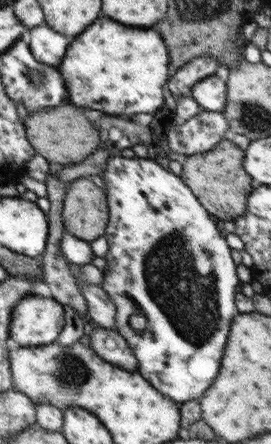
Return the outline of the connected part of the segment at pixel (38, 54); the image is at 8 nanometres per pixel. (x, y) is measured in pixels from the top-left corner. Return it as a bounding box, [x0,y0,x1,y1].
[29,26,71,67]

